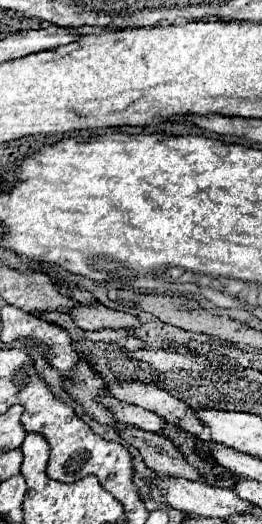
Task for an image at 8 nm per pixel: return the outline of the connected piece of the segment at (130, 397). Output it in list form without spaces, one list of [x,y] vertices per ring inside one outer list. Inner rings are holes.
[[[108,382],[108,392],[110,392],[110,396],[114,396],[122,402],[136,404],[140,408],[156,412],[158,416],[166,418],[166,422],[176,424],[178,428],[182,428],[202,440],[210,440],[208,426],[204,426],[194,416],[194,410],[190,406],[186,406],[186,402],[180,402],[178,398],[170,396],[166,390],[160,390],[152,384],[142,384],[142,382],[124,382],[122,386]]]

